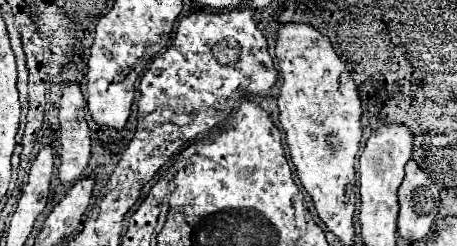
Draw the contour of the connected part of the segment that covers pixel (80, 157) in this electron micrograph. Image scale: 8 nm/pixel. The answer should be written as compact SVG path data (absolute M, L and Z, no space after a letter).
M66 84L60 100L60 168L62 184L82 178L90 158L90 128L84 120L84 98L76 84Z

